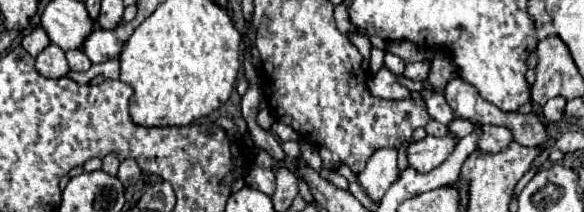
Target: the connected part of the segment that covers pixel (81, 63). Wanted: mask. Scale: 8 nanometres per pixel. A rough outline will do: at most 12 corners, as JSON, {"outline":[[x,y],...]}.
{"outline":[[68,50],[70,70],[86,72],[92,66],[80,50]]}

